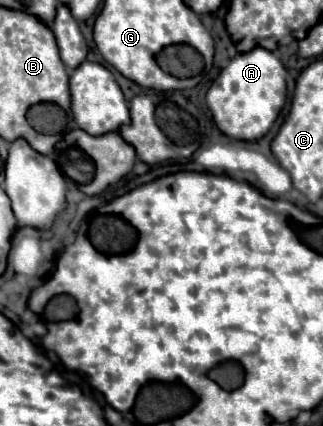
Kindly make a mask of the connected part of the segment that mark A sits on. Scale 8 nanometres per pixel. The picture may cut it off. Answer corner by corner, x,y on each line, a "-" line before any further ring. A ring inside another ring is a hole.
255,47
231,59
231,63
219,73
207,91
207,105
217,127
231,139
255,141
263,137
271,129
285,103
285,75
287,71
283,63
263,47

